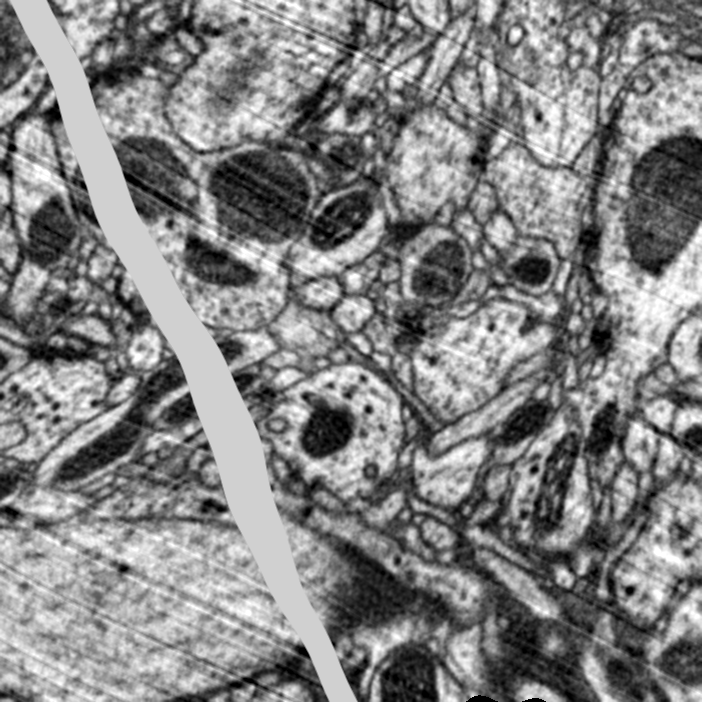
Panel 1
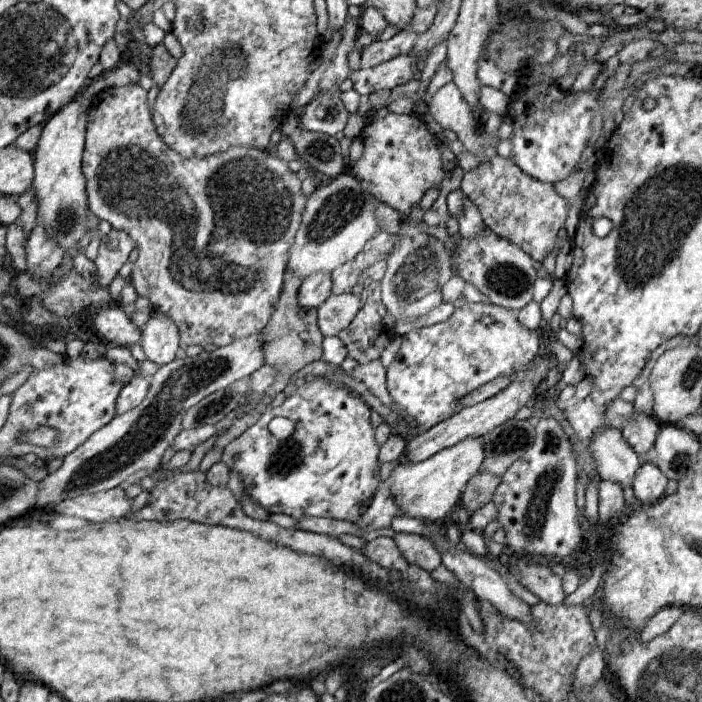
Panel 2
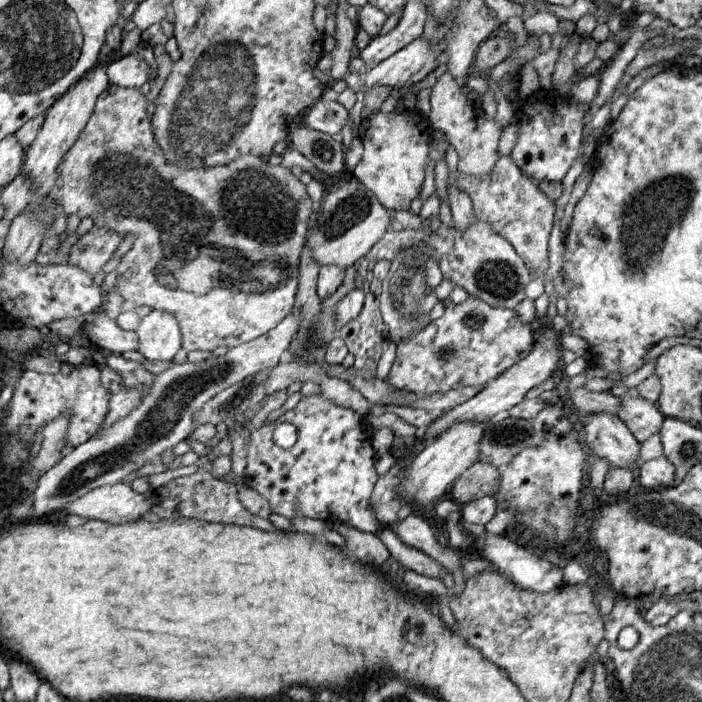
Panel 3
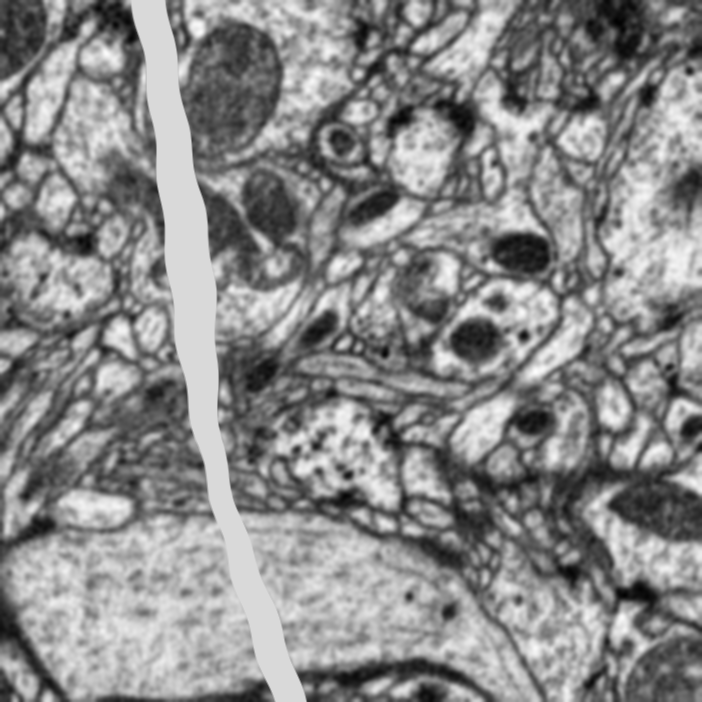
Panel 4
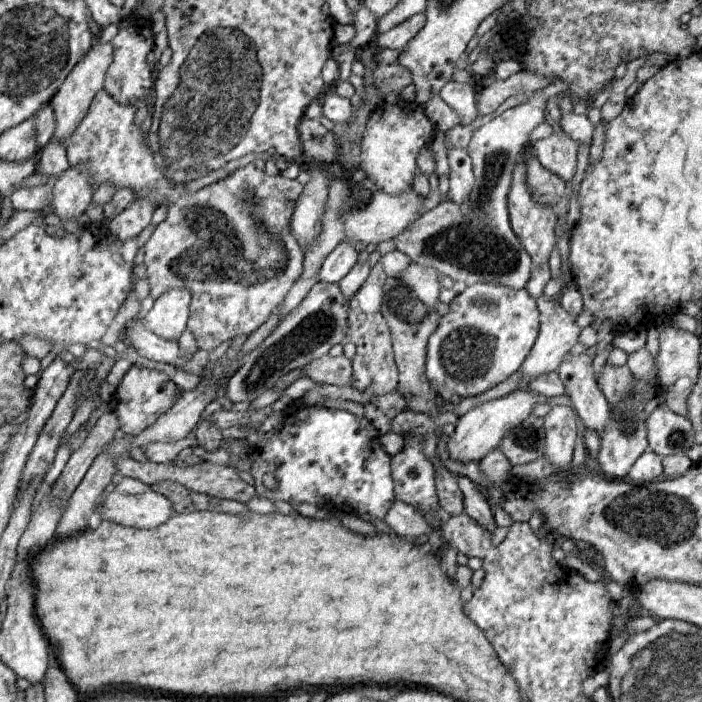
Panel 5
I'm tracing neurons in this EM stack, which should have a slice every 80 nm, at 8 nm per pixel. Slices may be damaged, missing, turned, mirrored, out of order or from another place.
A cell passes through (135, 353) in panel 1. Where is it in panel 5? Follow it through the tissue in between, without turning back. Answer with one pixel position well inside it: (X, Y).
(169, 316)

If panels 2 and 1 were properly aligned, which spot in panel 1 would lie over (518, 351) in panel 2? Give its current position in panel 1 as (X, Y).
(540, 333)

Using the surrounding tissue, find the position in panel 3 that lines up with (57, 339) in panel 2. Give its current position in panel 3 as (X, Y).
(39, 342)

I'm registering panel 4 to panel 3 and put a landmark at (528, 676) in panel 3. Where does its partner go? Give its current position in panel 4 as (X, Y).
(546, 675)

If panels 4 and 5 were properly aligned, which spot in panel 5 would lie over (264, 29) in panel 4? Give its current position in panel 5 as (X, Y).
(246, 31)

